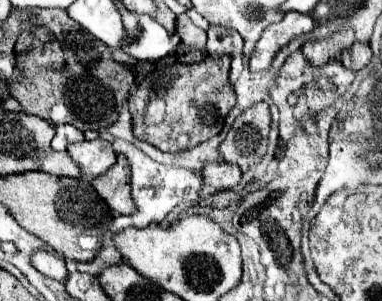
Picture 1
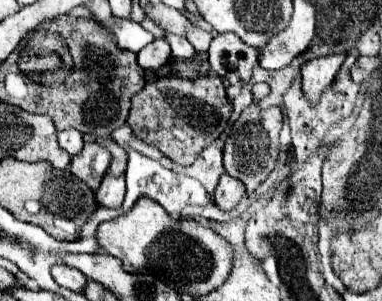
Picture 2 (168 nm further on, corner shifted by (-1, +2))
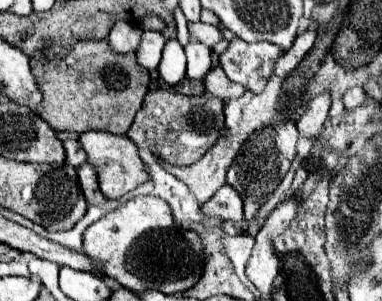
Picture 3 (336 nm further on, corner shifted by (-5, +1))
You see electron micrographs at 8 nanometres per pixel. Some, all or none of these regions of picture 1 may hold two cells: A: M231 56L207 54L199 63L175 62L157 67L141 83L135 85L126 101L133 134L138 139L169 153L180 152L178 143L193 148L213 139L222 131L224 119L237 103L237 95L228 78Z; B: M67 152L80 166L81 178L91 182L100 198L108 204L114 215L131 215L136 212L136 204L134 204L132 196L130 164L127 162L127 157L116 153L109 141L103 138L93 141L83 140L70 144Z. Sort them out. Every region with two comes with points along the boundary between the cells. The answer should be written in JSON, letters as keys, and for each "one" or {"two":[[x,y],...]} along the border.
{"A":"one","B":{"two":[[117,154],[115,163],[90,181]]}}

